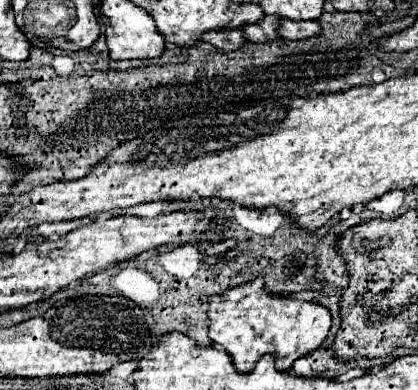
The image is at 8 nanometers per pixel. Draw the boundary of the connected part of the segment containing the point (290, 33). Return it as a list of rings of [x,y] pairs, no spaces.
[[[281,19],[279,23],[279,35],[291,41],[299,39],[311,39],[321,33],[321,25],[317,21],[291,21],[291,19]]]

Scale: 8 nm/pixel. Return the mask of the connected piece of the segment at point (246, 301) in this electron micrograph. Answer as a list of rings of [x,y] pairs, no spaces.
[[[261,275],[245,285],[209,297],[207,315],[211,341],[231,355],[235,369],[241,373],[251,371],[265,353],[275,357],[279,371],[287,371],[295,359],[315,351],[331,329],[331,313],[327,307],[315,301],[287,299],[283,293],[271,293]]]

